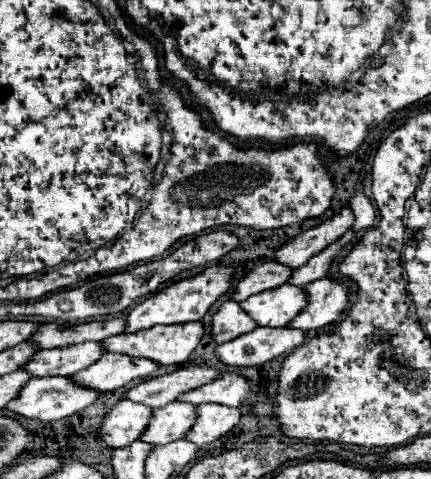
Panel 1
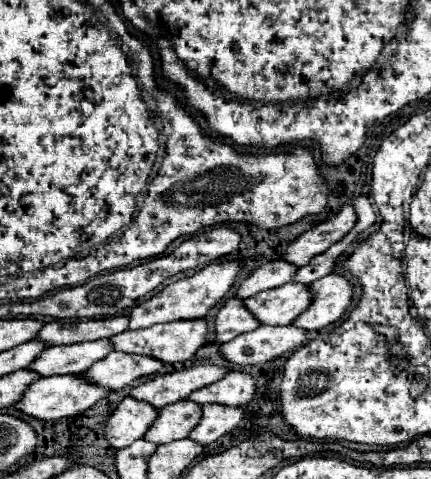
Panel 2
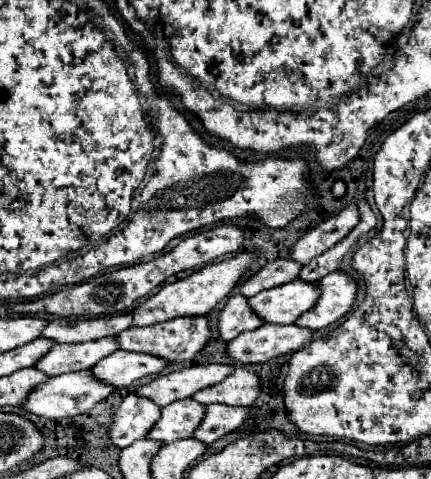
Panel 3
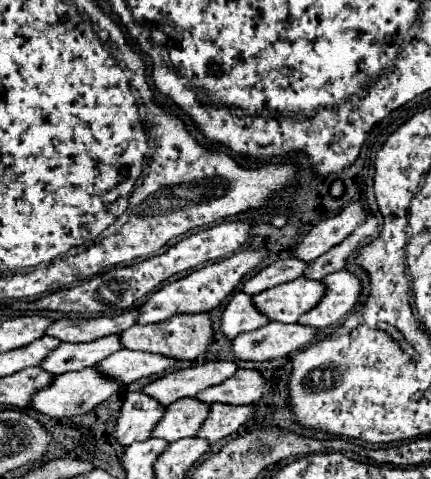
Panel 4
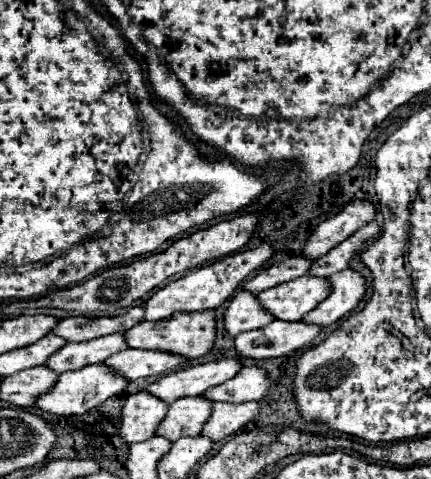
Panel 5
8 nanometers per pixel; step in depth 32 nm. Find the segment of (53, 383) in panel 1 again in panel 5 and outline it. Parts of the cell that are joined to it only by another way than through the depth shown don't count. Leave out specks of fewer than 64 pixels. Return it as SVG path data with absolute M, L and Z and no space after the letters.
M104 362L92 364L92 366L76 370L76 372L64 372L58 378L58 384L38 398L36 406L44 412L50 412L50 414L62 414L62 416L84 414L90 408L102 404L104 400L118 396L118 394L124 394L126 386L128 386L128 380L124 380L124 376L120 376L118 372L112 372L112 368L106 368Z

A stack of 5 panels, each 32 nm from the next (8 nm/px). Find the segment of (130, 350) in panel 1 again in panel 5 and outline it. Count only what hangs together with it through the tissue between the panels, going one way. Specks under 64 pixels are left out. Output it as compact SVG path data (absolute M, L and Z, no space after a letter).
M214 310L204 312L174 312L168 320L158 322L140 322L126 332L126 340L130 348L144 348L144 350L164 350L182 354L186 358L200 358L212 352L216 342L216 314Z

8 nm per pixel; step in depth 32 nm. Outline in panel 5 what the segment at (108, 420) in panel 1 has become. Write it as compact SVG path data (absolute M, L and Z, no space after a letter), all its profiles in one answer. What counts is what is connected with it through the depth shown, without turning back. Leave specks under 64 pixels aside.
M146 390L128 394L120 424L122 438L128 444L150 440L156 434L160 420L164 420L164 416L168 414L168 408L170 408L168 402L160 400L158 396L152 396Z

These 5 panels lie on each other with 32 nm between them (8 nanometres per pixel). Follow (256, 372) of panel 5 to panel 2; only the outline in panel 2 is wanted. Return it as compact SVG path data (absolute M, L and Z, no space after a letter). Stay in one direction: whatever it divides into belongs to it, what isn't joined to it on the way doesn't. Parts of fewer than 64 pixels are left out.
M232 370L228 376L218 380L216 384L210 384L206 388L200 388L198 392L192 392L188 400L194 400L198 404L226 404L226 406L246 406L256 396L256 380L252 374L242 370Z

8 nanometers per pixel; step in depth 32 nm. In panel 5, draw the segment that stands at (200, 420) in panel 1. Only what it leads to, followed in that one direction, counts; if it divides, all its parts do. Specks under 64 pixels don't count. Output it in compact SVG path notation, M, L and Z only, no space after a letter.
M214 402L212 416L204 424L202 436L208 436L212 440L228 438L236 434L240 428L244 428L248 422L252 422L258 412L260 412L260 402L244 402L244 404Z

